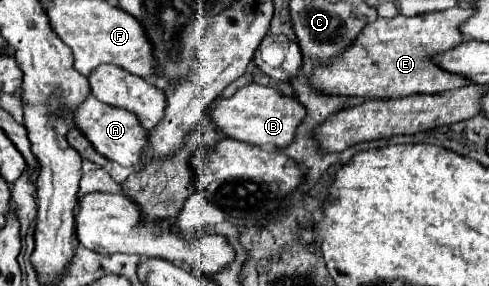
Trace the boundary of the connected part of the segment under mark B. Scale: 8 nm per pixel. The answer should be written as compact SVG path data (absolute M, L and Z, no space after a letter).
M246 85L234 93L234 97L218 101L212 105L212 121L232 139L252 143L266 149L284 149L296 137L296 129L302 125L302 119L308 115L304 105L298 103L294 97L280 93L274 87L264 85Z

